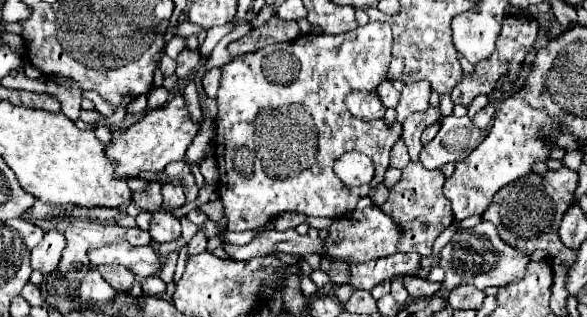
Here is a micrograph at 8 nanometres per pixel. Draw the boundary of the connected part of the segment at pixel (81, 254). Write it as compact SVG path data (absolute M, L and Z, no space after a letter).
M73 221L65 229L65 237L67 237L67 247L59 261L59 271L71 283L79 283L81 277L85 277L85 269L91 267L87 257L87 251L91 247L109 245L119 239L127 239L135 247L151 245L151 237L147 231L141 231L139 227L127 229L113 223L101 225L91 221Z

